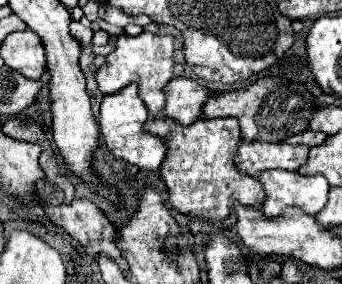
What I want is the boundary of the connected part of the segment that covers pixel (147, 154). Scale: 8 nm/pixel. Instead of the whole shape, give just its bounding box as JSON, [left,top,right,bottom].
[99,83,167,171]

